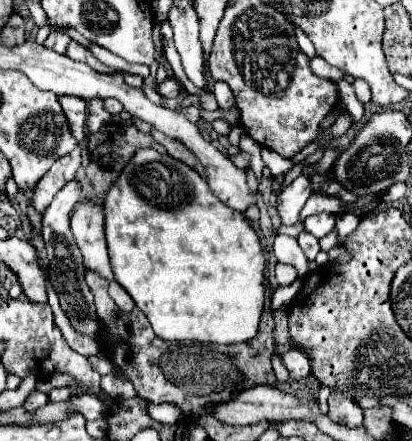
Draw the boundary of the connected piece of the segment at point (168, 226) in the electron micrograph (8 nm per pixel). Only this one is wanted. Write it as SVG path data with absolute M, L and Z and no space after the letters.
M139 149L133 155L133 159L125 165L121 175L115 179L111 189L107 191L101 207L105 213L105 235L107 235L107 247L109 247L115 281L133 297L135 305L145 313L145 317L149 319L157 337L170 342L221 343L221 345L241 343L241 341L249 341L255 337L257 325L259 325L259 315L263 311L263 301L265 301L265 287L263 287L265 259L263 259L263 249L261 249L259 237L249 227L243 213L227 207L225 203L219 203L219 199L215 199L215 195L211 195L207 181L197 171L193 171L185 163L179 163L177 159L171 159L169 155L159 155L155 149Z

